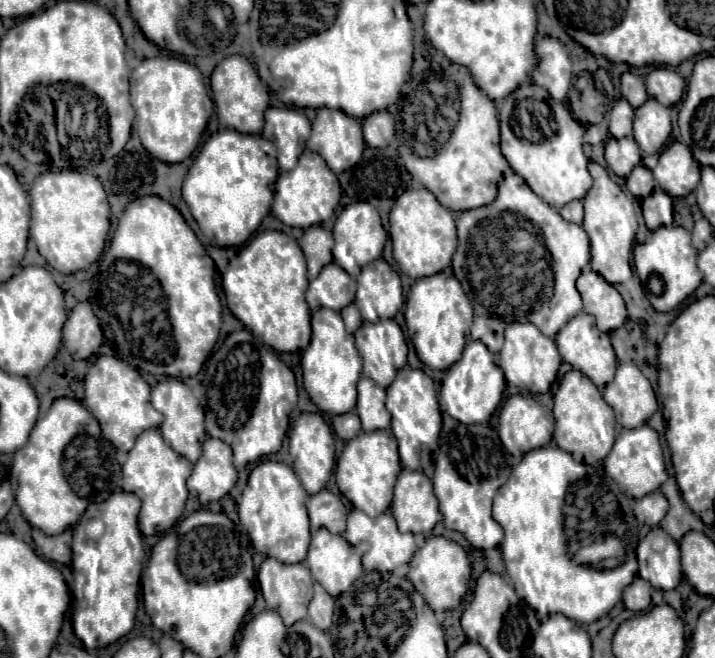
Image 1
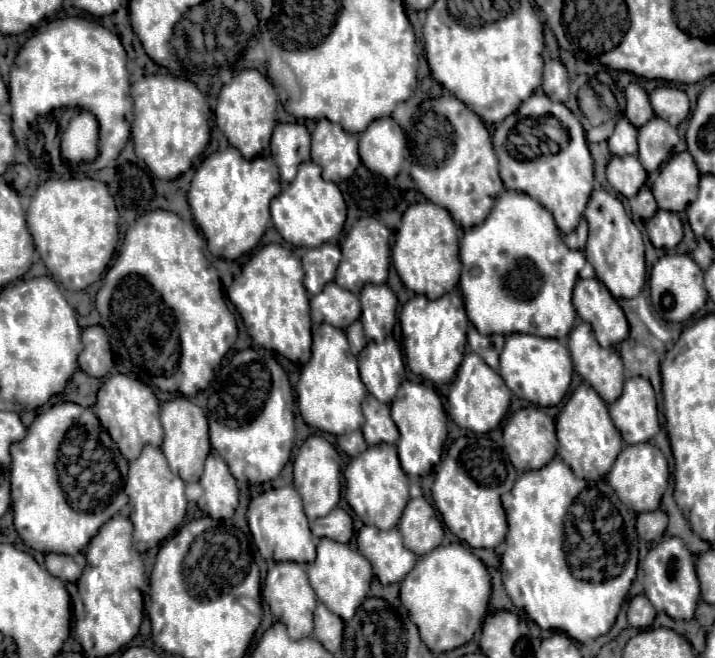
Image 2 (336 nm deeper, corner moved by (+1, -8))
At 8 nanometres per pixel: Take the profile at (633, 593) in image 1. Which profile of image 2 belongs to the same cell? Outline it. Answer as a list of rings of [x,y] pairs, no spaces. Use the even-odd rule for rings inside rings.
[[[635,596],[629,600],[627,608],[627,620],[633,628],[647,628],[653,624],[657,612],[651,606],[651,602],[645,596]]]

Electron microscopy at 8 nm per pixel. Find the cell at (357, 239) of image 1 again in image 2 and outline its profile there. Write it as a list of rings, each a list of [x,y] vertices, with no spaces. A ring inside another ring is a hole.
[[[359,218],[355,222],[355,226],[351,228],[351,232],[341,242],[343,260],[337,268],[335,282],[341,288],[351,290],[353,294],[359,294],[359,290],[367,282],[385,284],[387,276],[389,276],[389,236],[391,236],[391,232],[375,218]]]

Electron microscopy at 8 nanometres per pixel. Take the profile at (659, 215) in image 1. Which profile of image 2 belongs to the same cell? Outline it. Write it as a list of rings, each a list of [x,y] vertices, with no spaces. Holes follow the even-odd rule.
[[[657,210],[657,214],[647,222],[647,234],[655,248],[673,250],[683,238],[683,224],[675,212]]]

